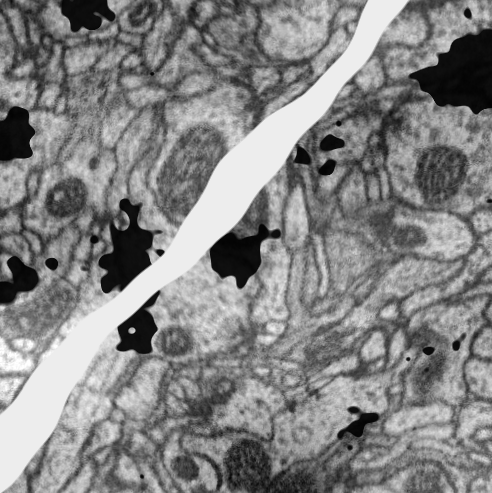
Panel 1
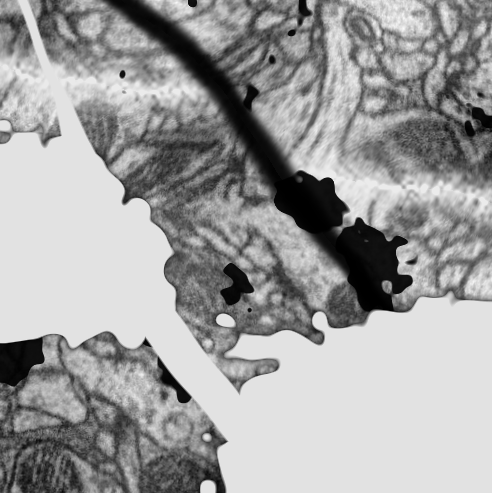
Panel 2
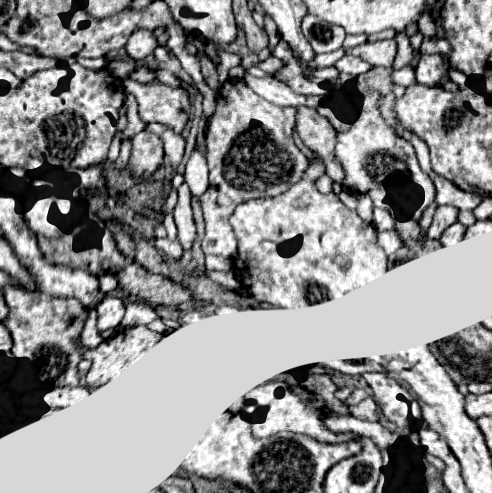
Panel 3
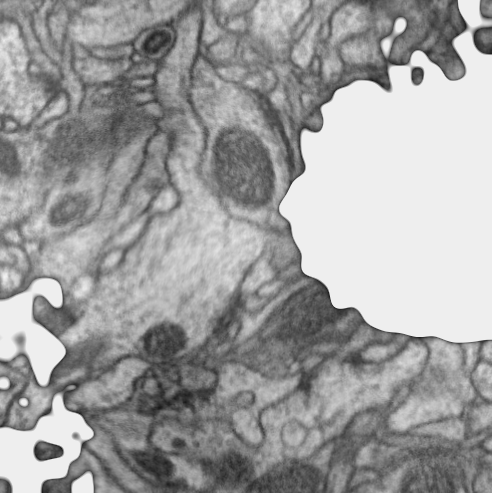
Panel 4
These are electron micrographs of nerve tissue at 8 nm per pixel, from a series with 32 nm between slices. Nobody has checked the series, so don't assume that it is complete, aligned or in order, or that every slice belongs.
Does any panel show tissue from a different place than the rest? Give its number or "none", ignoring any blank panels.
none

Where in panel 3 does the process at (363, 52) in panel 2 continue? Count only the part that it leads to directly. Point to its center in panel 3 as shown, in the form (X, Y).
(352, 66)

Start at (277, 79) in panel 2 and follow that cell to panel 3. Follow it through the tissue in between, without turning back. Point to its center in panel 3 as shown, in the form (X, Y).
(271, 64)

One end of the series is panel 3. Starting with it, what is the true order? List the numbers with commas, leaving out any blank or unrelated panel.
3, 1, 4, 2

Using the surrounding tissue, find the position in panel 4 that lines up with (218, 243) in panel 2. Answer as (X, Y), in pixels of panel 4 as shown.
(295, 270)

